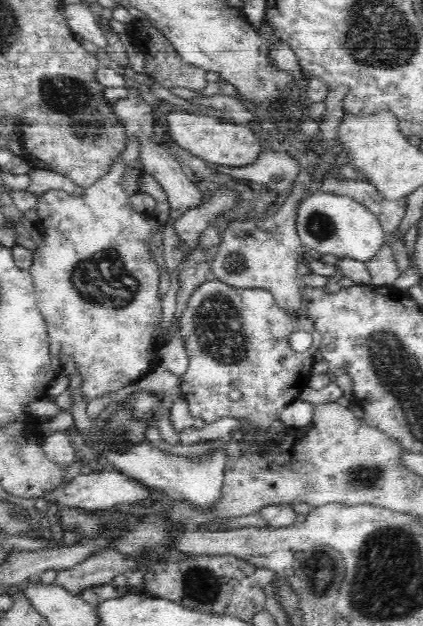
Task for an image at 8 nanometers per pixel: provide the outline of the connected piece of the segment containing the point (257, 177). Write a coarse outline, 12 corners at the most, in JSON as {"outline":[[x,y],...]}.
{"outline":[[266,151],[255,163],[218,165],[217,173],[266,185],[277,195],[301,171],[289,153]]}

